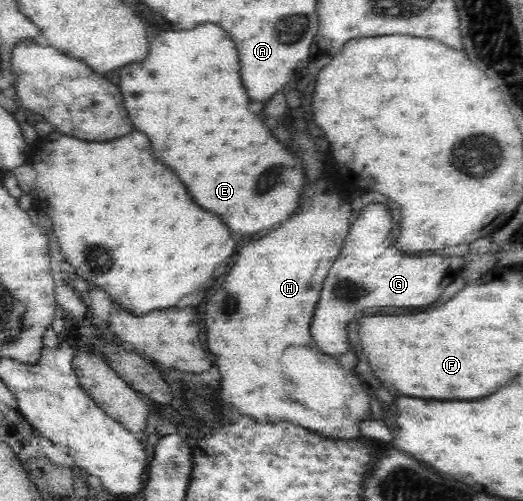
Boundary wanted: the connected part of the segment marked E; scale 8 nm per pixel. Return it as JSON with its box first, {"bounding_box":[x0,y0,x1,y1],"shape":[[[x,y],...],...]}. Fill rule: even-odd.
{"bounding_box":[118,24,307,234],"shape":[[[203,24],[193,30],[169,30],[159,34],[143,62],[123,68],[118,86],[125,94],[125,108],[135,128],[151,138],[155,158],[185,182],[197,204],[219,214],[231,232],[255,234],[283,222],[297,210],[297,198],[301,198],[301,186],[305,186],[307,172],[303,170],[305,164],[301,158],[293,158],[293,154],[265,130],[265,122],[261,122],[259,114],[249,110],[249,98],[239,68],[233,38],[229,38],[217,24]],[[267,172],[269,190],[261,188],[261,180]]]}

